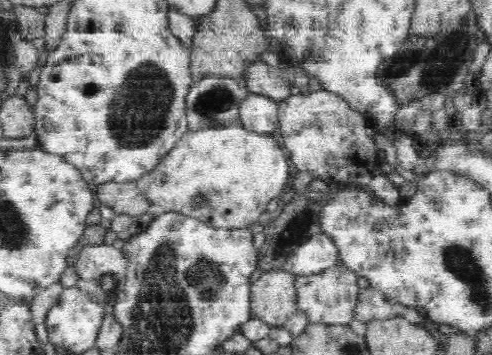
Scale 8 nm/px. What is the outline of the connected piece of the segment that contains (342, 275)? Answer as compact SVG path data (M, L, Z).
M344 263L333 265L320 273L294 277L296 307L306 315L310 324L342 324L346 325L357 317L360 287L359 275Z

